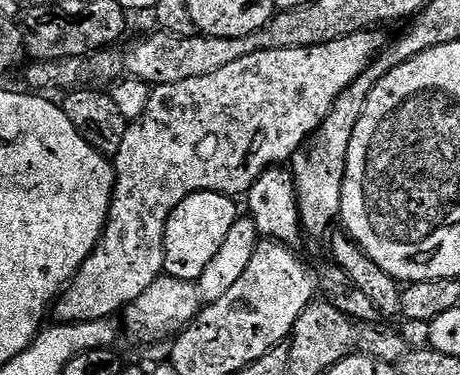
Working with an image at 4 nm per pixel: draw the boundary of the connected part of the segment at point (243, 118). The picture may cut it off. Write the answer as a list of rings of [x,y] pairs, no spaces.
[[[368,30],[349,34],[345,38],[337,38],[333,42],[318,44],[312,48],[298,48],[297,50],[261,50],[257,54],[249,54],[249,58],[237,58],[237,62],[232,62],[214,74],[204,74],[202,78],[185,78],[185,82],[169,82],[168,84],[156,84],[151,89],[151,97],[145,106],[145,110],[135,120],[130,121],[127,126],[125,139],[121,141],[121,150],[113,158],[113,167],[115,170],[115,196],[111,200],[111,209],[107,215],[107,225],[103,231],[103,236],[97,242],[93,254],[85,258],[85,262],[77,270],[77,274],[72,278],[71,283],[63,289],[58,300],[53,305],[53,316],[58,323],[76,324],[77,322],[93,322],[94,320],[106,320],[122,313],[153,282],[157,282],[159,277],[164,275],[163,270],[163,239],[165,238],[165,226],[169,222],[169,214],[181,206],[189,194],[198,192],[223,192],[232,198],[242,197],[261,178],[261,174],[267,168],[272,166],[283,166],[290,161],[295,155],[298,148],[303,147],[308,139],[314,136],[315,131],[325,122],[329,110],[333,108],[333,102],[337,100],[340,94],[346,90],[355,79],[361,75],[368,66],[375,61],[375,57],[383,51],[385,39],[383,40],[382,31]]]

